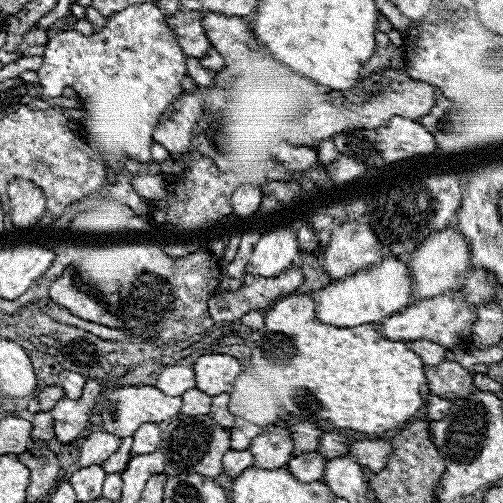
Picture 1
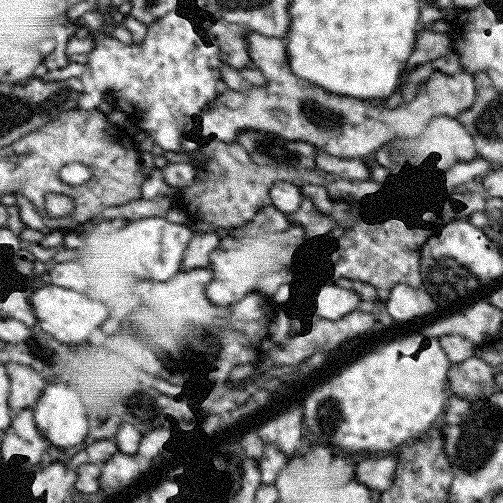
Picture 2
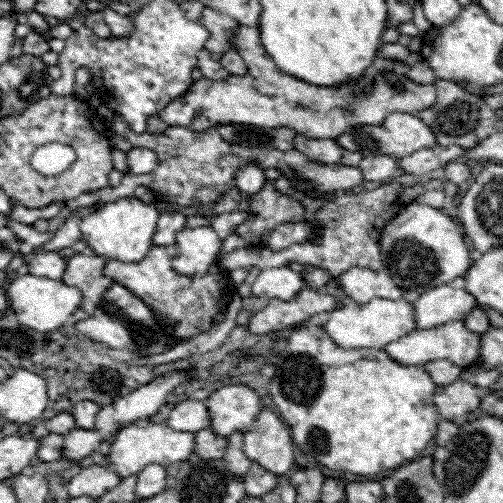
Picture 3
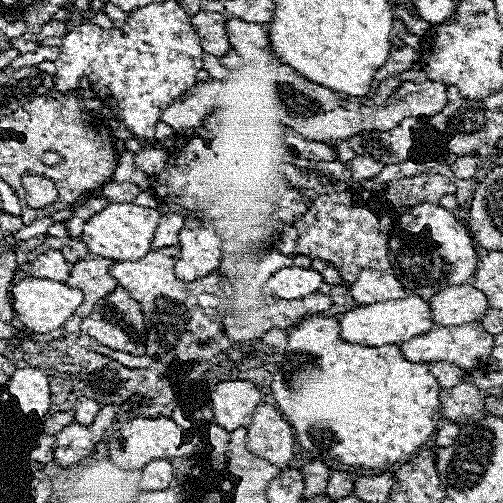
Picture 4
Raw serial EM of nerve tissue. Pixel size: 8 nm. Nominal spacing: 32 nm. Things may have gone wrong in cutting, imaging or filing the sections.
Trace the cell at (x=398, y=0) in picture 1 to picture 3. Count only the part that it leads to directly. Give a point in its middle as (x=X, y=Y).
(x=441, y=10)

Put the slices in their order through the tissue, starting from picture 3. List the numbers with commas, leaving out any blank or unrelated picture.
3, 2, 4, 1

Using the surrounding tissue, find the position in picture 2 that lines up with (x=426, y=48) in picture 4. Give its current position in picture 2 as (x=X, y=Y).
(x=457, y=33)

